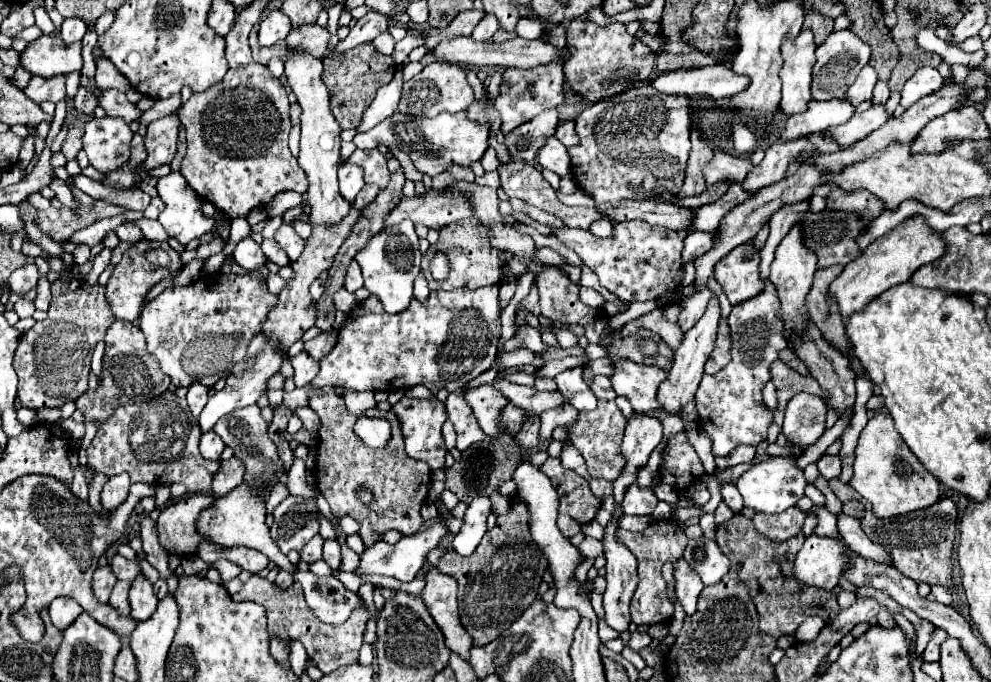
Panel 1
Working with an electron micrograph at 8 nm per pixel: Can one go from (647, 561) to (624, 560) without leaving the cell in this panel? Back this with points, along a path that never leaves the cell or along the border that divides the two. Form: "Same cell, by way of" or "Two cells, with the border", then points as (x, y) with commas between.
Two cells, with the border (619, 529), (615, 534), (617, 540), (621, 544), (625, 544), (637, 559), (639, 583), (634, 591), (629, 608), (631, 621)

